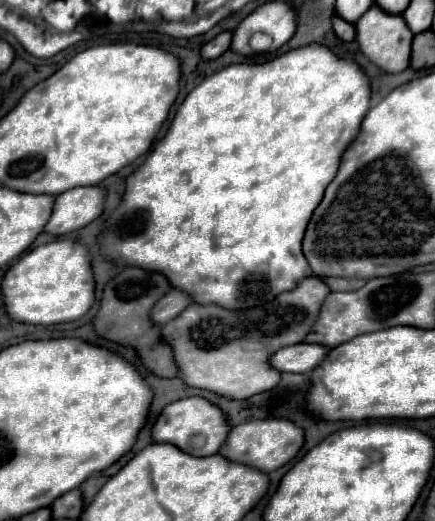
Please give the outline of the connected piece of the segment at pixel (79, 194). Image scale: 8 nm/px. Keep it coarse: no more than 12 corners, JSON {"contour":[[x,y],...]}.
{"contour":[[104,187],[58,195],[46,233],[78,231],[104,213]]}

